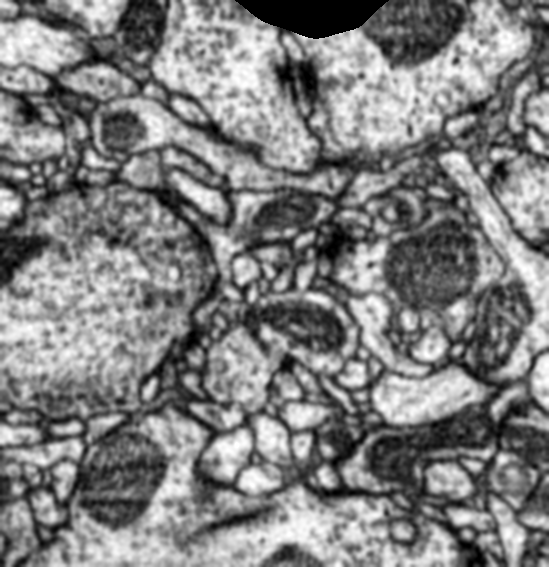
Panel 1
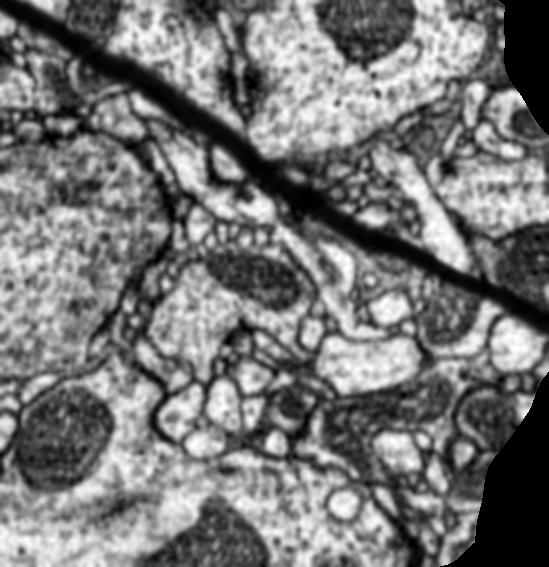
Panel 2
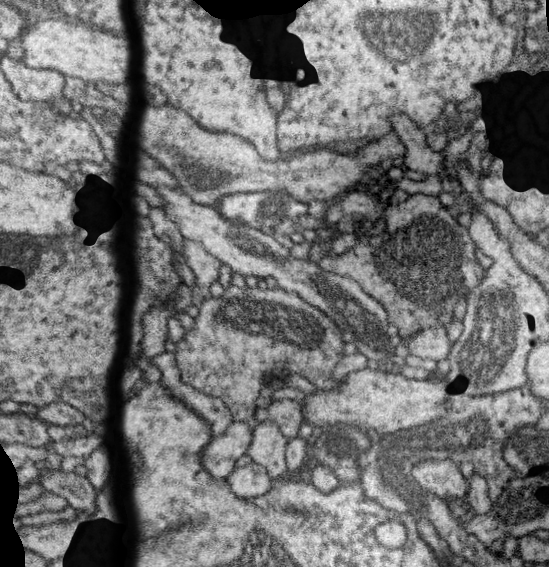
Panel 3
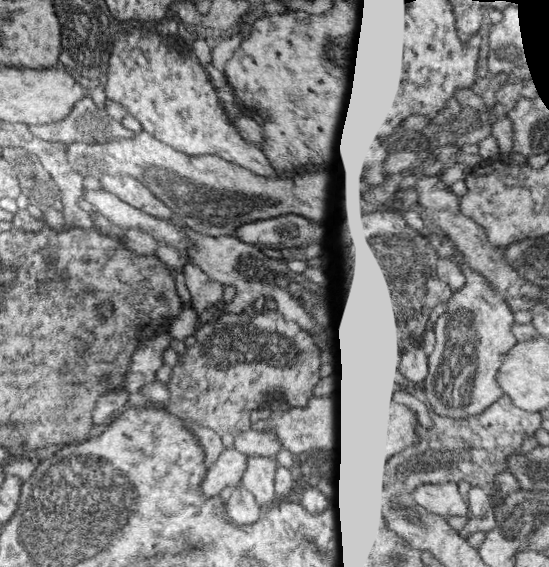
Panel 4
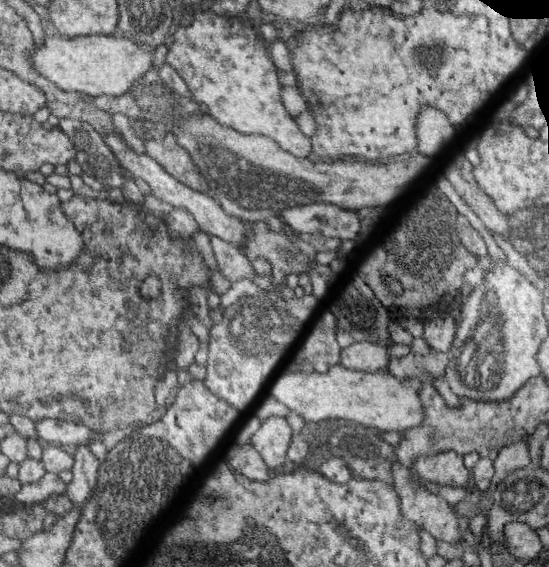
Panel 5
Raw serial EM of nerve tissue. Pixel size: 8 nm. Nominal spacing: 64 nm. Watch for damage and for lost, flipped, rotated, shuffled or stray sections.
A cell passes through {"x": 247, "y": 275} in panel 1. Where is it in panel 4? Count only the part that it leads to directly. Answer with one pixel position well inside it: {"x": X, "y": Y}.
{"x": 206, "y": 293}

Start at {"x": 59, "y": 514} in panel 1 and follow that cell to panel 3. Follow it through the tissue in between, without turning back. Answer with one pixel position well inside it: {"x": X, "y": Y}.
{"x": 79, "y": 493}

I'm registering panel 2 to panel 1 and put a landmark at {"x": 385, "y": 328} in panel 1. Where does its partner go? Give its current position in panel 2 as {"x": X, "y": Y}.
{"x": 344, "y": 287}

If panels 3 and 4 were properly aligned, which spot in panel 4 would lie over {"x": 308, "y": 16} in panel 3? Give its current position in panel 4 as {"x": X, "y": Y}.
{"x": 256, "y": 37}

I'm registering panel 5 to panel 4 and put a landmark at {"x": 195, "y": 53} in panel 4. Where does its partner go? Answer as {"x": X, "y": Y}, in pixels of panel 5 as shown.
{"x": 268, "y": 35}

